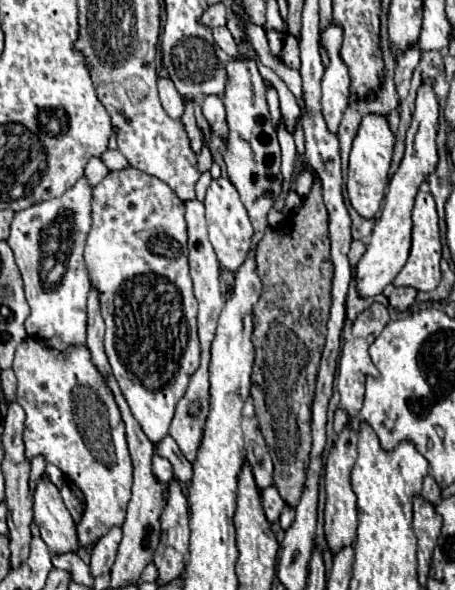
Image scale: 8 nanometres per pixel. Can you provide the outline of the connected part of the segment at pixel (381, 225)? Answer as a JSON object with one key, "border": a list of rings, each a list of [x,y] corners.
{"border":[[[420,84],[418,96],[416,96],[416,110],[412,114],[412,124],[406,132],[406,154],[402,158],[398,172],[390,180],[380,218],[376,220],[374,230],[372,230],[372,240],[366,246],[366,252],[356,266],[356,290],[358,290],[358,296],[362,296],[362,298],[380,294],[388,284],[392,284],[392,280],[404,268],[404,264],[408,260],[410,232],[412,232],[410,212],[414,206],[414,196],[418,192],[418,186],[428,178],[430,172],[434,172],[434,168],[438,164],[436,130],[438,130],[436,94],[432,92],[430,84]]]}

